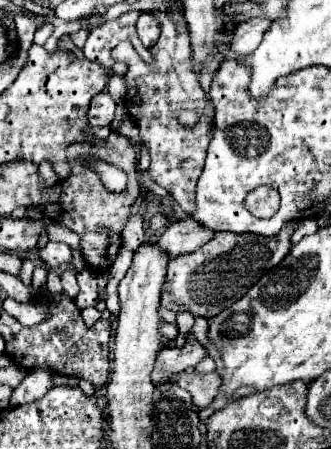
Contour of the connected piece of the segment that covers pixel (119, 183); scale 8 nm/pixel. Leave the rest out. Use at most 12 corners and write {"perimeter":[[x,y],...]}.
{"perimeter":[[92,157],[100,181],[110,191],[126,189],[126,173]]}

